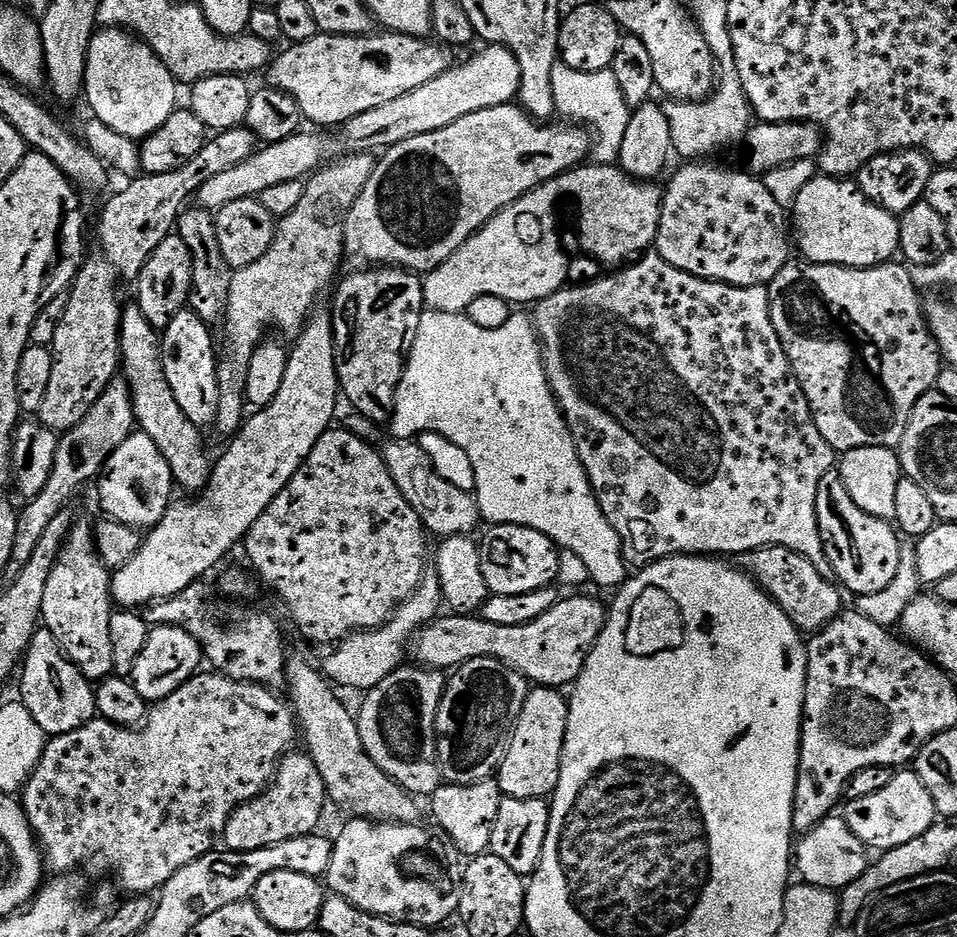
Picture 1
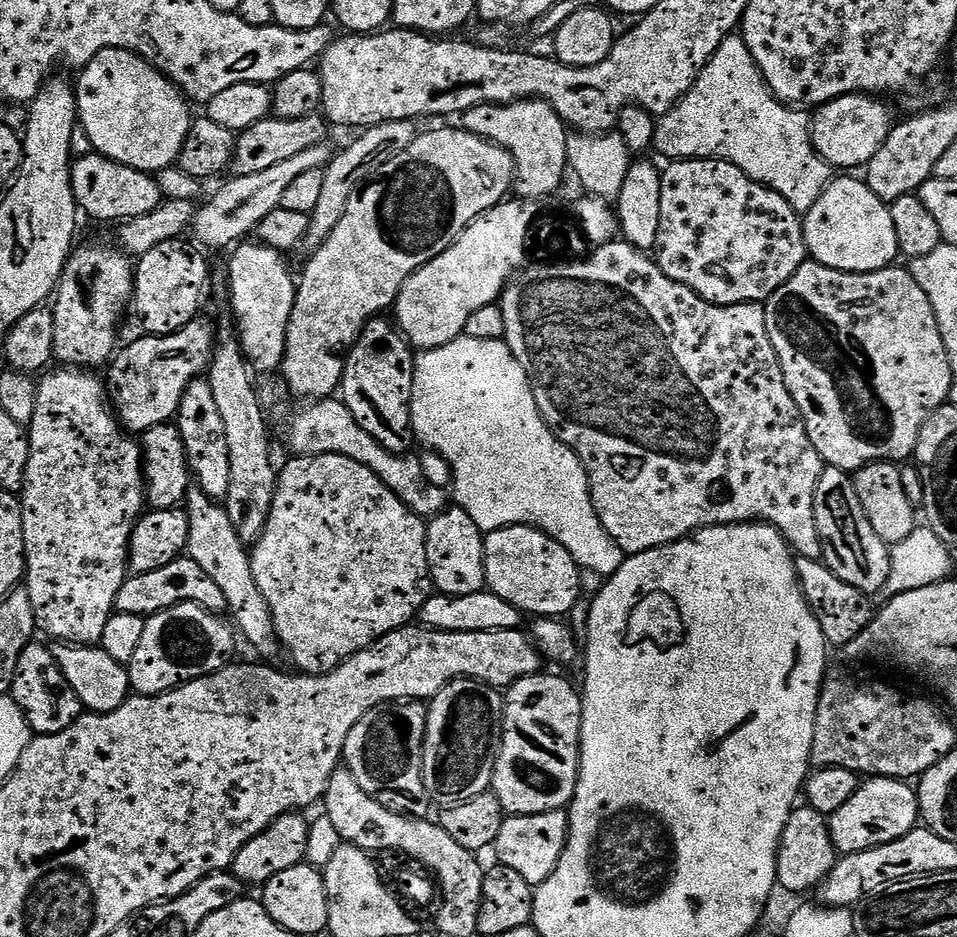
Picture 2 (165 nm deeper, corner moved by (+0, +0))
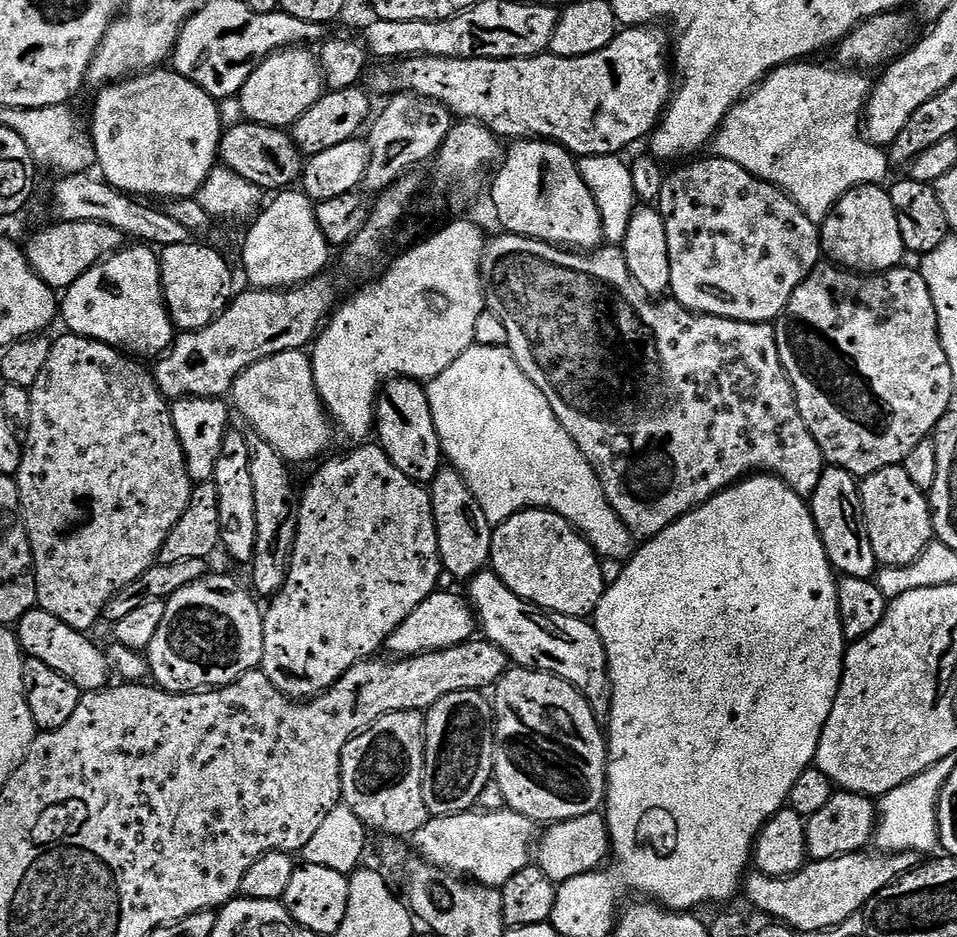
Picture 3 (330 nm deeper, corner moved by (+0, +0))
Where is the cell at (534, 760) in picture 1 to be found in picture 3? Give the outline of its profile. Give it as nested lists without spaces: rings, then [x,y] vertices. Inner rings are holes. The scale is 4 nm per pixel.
[[[509,667],[494,685],[492,767],[509,809],[534,822],[582,818],[605,807],[608,795],[608,741],[596,709],[562,678],[534,668]]]

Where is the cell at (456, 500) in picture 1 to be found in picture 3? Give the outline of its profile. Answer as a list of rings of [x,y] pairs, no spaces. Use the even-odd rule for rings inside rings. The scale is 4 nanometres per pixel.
[[[307,351],[283,352],[270,358],[262,358],[262,362],[254,362],[254,366],[247,368],[234,382],[230,400],[234,408],[236,403],[241,418],[252,427],[251,431],[261,436],[289,465],[295,466],[303,460],[314,459],[327,450],[328,443],[332,440],[332,432],[334,436],[334,425],[328,413],[324,411],[324,404],[314,386],[312,358]]]

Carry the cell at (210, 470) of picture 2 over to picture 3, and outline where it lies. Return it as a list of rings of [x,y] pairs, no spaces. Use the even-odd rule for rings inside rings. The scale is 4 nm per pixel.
[[[229,430],[224,434],[222,448],[218,450],[218,460],[214,462],[214,474],[211,483],[216,485],[218,494],[218,526],[220,527],[220,548],[228,551],[228,556],[232,560],[244,566],[251,565],[254,558],[254,484],[250,479],[250,450],[245,433]]]

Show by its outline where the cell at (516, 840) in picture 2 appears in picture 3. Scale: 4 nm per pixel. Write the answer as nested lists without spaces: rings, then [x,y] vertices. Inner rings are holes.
[[[591,812],[573,820],[557,820],[545,828],[548,829],[539,833],[534,844],[534,864],[558,886],[575,876],[596,871],[609,859],[608,824],[600,812]]]

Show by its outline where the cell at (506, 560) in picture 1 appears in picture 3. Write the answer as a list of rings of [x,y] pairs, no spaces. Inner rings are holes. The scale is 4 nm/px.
[[[544,508],[516,512],[492,533],[491,571],[519,600],[546,612],[591,617],[604,597],[601,561],[573,524]]]

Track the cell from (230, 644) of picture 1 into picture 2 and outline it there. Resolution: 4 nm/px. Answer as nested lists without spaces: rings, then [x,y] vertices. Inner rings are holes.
[[[185,554],[180,556],[170,566],[162,566],[162,570],[150,570],[150,574],[132,574],[122,582],[122,590],[116,595],[115,611],[122,614],[138,614],[150,617],[175,604],[197,604],[208,612],[223,613],[229,607],[226,594],[222,592],[218,582],[198,566],[192,557]]]

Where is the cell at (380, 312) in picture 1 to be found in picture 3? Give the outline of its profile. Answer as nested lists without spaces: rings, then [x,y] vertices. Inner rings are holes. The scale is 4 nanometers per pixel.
[[[393,378],[383,385],[382,394],[376,398],[376,423],[374,436],[384,453],[416,484],[431,485],[433,478],[440,472],[442,467],[442,453],[438,434],[434,430],[434,418],[430,414],[430,402],[428,393],[423,383],[403,378]]]

